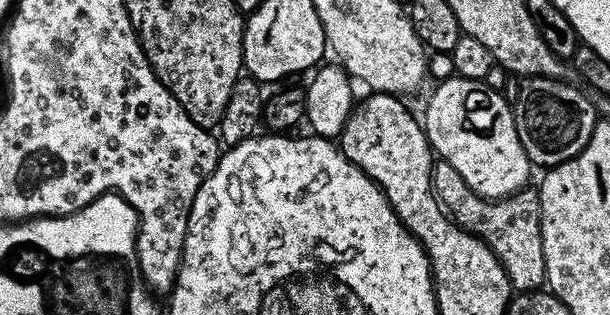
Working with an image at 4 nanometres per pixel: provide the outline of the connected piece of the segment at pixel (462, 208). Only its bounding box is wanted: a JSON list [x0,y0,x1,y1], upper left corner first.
[431,160,546,292]

